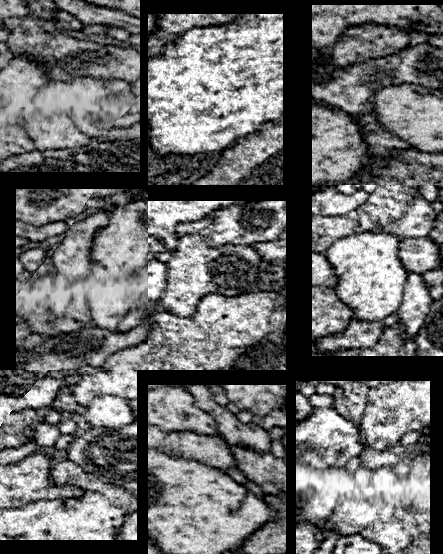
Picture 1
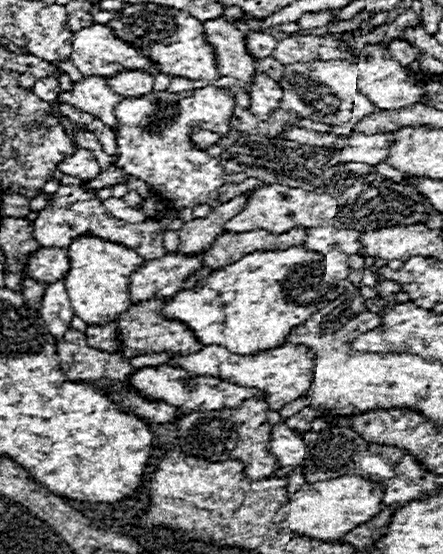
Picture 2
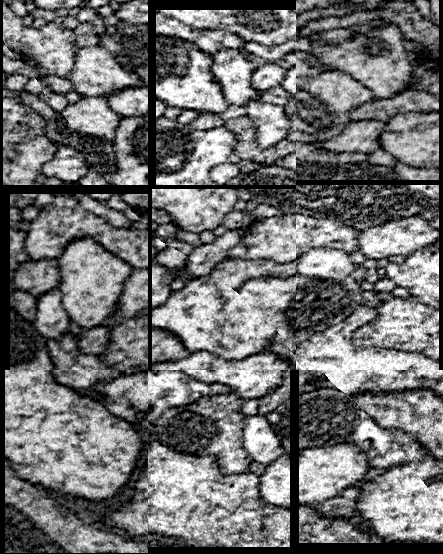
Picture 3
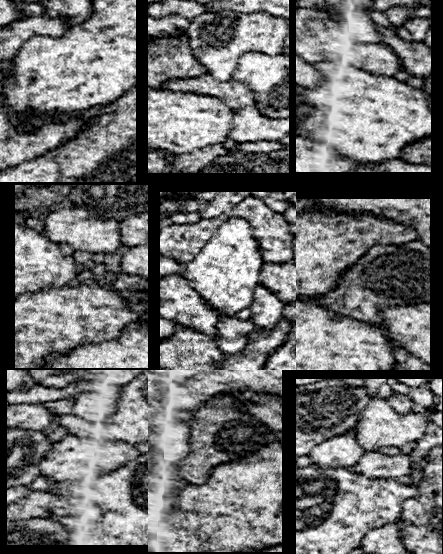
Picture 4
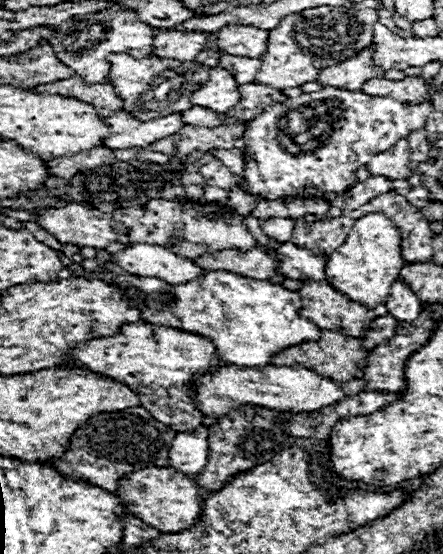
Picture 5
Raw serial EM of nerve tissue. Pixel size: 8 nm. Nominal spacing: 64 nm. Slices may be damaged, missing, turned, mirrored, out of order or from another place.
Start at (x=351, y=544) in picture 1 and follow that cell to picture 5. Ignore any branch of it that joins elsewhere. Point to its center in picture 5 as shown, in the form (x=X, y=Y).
(x=394, y=165)

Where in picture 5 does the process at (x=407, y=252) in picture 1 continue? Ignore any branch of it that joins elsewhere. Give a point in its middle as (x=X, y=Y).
(x=430, y=282)

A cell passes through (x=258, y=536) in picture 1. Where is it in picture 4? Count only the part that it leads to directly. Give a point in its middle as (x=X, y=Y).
(x=190, y=355)

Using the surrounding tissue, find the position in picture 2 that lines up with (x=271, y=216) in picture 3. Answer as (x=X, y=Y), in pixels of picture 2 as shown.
(x=261, y=190)

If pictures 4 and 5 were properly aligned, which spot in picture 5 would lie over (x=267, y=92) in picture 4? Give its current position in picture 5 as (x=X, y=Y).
(x=127, y=99)

